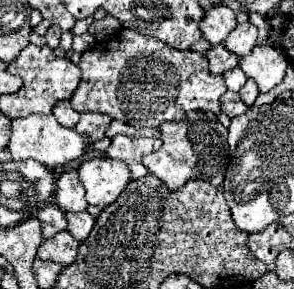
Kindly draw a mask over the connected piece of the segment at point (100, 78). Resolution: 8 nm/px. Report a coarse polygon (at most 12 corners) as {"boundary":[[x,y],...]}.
{"boundary":[[122,29],[70,105],[136,129],[220,113],[204,55]]}

